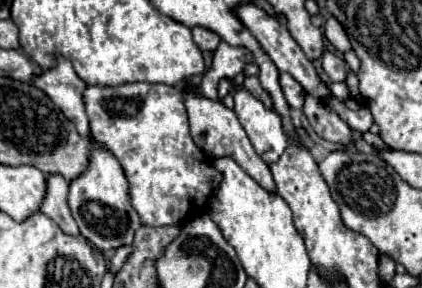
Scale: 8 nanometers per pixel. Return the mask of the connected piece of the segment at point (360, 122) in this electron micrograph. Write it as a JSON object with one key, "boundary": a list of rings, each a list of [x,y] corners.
{"boundary":[[[333,98],[333,100],[329,102],[329,106],[331,106],[354,131],[360,133],[367,132],[374,122],[371,111],[366,105],[361,105],[357,109],[351,110],[347,108],[343,102],[339,102],[337,98]]]}

